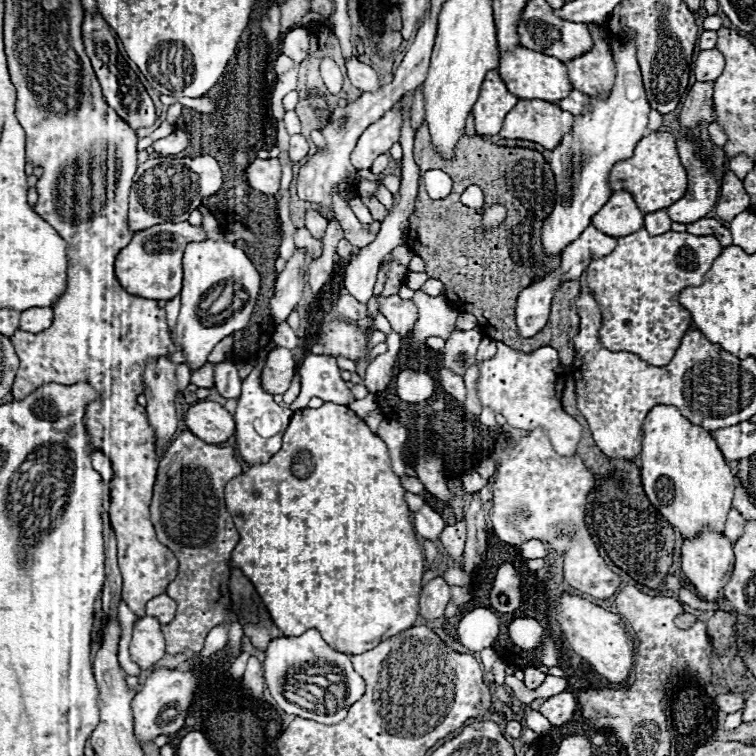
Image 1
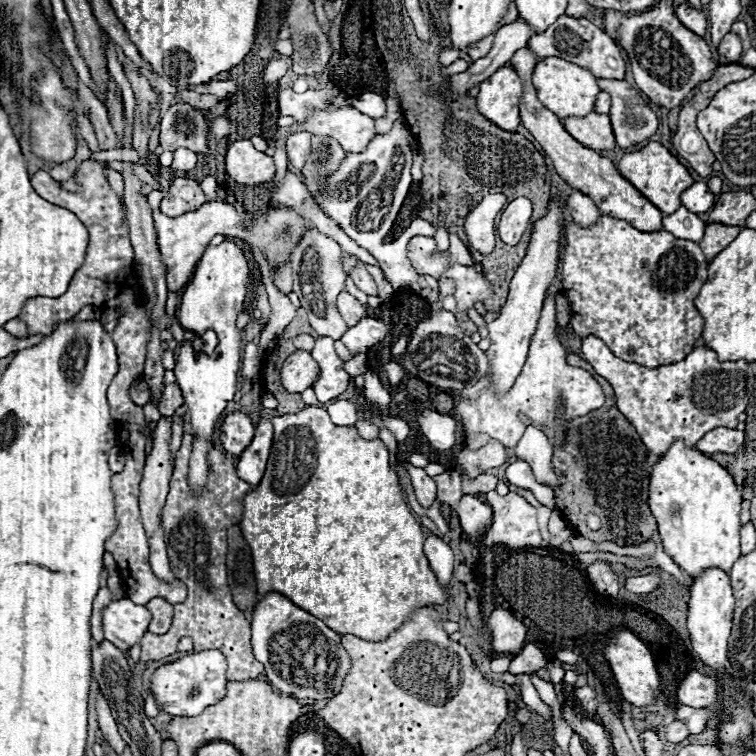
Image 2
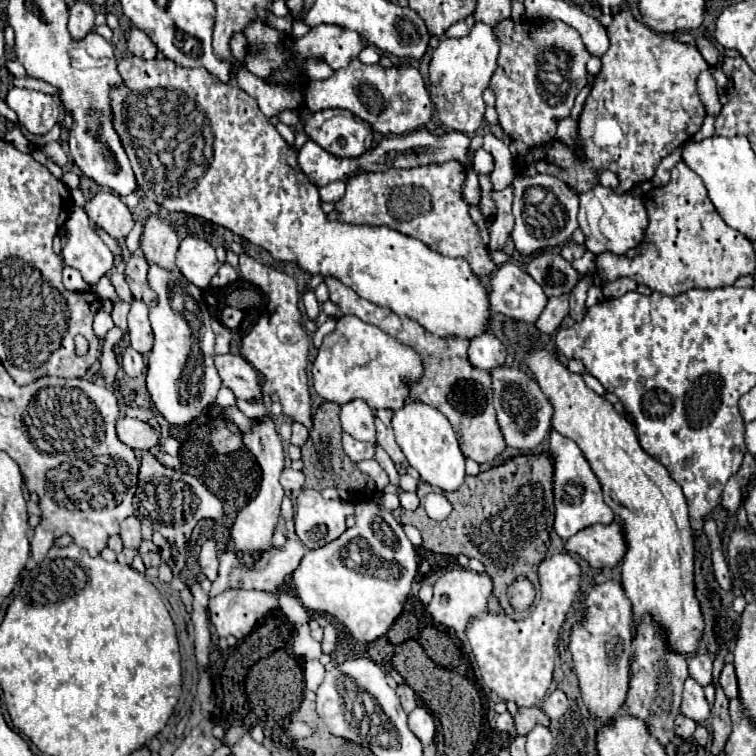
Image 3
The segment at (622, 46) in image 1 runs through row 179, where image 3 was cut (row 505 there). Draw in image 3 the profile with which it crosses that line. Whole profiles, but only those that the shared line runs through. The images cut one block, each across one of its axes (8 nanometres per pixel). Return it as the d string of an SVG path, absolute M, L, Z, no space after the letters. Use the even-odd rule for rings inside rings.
M556 430L550 432L550 458L554 464L554 504L556 504L556 520L554 530L556 534L566 540L574 536L576 532L584 530L592 524L612 524L614 512L604 502L600 482L596 480L596 474L592 472L588 460L584 458L582 450Z

